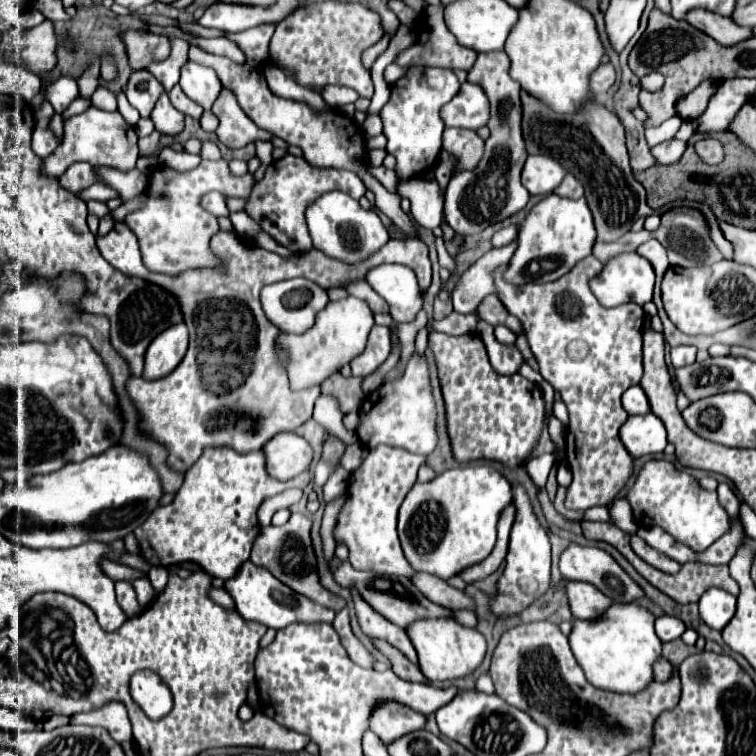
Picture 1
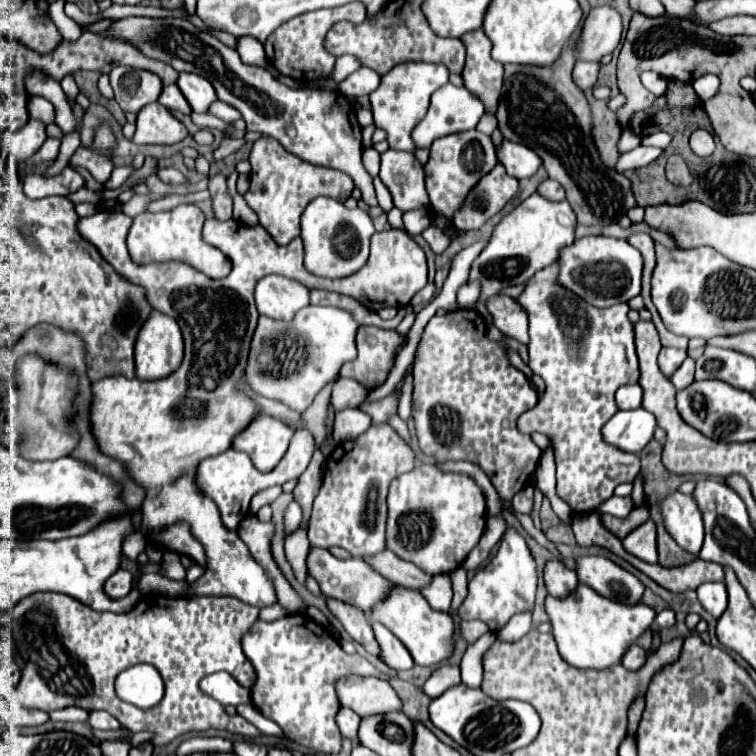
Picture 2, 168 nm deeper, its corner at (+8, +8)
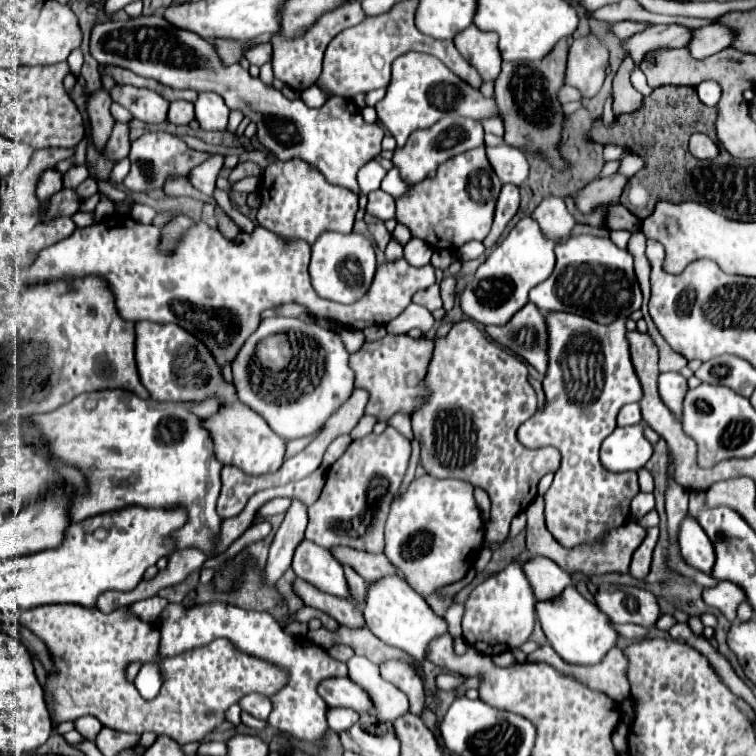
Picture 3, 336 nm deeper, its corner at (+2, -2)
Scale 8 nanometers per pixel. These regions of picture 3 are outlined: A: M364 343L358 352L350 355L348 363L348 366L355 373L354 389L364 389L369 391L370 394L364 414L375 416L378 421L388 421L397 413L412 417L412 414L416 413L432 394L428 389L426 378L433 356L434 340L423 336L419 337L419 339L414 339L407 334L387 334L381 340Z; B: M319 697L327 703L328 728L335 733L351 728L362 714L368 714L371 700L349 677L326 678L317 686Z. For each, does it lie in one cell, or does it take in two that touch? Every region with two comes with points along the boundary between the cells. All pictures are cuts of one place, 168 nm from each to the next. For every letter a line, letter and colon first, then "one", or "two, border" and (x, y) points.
A: one
B: two, border (328, 707), (350, 707), (360, 714)

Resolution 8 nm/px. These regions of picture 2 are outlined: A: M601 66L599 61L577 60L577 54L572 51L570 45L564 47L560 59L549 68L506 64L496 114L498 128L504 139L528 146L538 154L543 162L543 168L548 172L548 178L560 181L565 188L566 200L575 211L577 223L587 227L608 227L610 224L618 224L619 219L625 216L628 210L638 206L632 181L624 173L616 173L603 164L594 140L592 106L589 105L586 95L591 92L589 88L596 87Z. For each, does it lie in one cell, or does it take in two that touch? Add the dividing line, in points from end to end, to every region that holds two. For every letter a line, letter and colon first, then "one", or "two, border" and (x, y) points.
A: two, border (577, 60), (574, 63), (571, 74), (575, 82), (587, 92)

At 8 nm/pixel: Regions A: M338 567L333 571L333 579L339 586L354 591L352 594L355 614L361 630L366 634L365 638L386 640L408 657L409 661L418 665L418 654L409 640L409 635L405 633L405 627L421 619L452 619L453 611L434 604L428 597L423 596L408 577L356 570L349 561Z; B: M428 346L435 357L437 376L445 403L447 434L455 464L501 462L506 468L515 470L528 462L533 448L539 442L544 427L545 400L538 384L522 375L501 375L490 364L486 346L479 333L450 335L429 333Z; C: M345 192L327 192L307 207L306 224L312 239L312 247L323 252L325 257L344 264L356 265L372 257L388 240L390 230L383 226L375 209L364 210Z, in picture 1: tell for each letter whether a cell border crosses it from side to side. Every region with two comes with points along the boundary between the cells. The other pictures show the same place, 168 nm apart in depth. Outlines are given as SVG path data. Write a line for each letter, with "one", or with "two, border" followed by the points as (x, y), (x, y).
A: two, border (354, 591), (378, 613), (392, 623), (404, 628)
B: one
C: one

